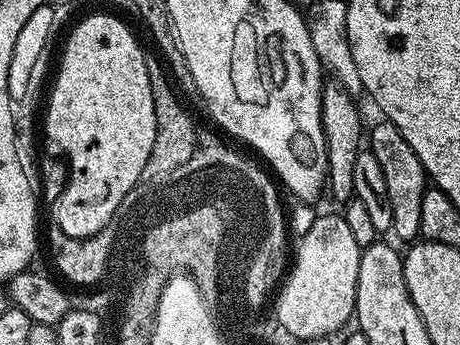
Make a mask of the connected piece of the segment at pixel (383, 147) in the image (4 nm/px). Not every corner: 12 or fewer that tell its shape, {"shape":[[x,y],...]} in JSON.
{"shape":[[388,120],[368,131],[387,179],[392,233],[420,235],[427,175]]}

